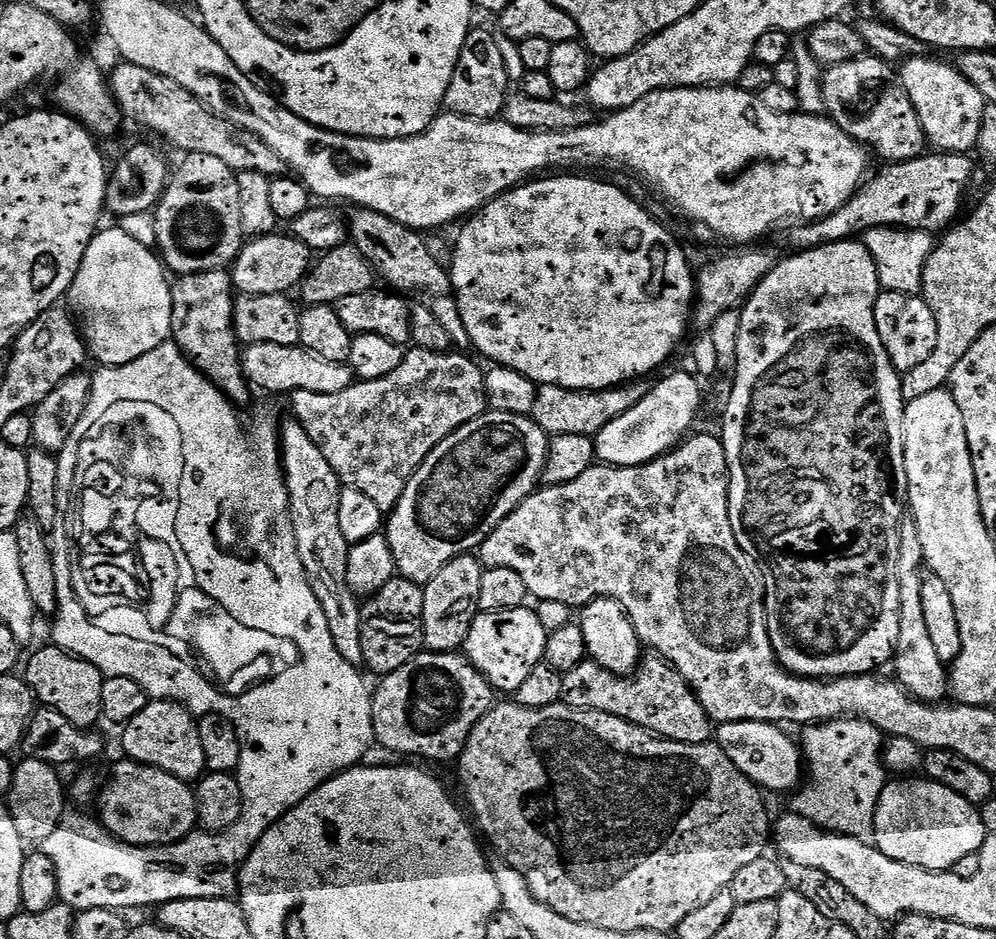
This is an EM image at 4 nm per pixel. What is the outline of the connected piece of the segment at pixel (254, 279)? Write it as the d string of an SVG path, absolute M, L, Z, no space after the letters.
M289 234L252 238L241 247L230 268L233 289L245 296L283 296L299 289L314 264L314 252Z

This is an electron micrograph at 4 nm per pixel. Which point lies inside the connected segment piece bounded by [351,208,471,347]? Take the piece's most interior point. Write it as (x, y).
(400, 254)

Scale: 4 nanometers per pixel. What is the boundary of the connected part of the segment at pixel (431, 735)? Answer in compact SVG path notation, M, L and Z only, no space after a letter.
M456 652L417 655L415 660L383 677L379 683L380 688L378 684L372 703L375 743L389 748L392 752L405 752L408 756L421 756L424 760L455 761L460 757L470 734L491 710L492 696L494 697L493 689L483 674L463 655Z

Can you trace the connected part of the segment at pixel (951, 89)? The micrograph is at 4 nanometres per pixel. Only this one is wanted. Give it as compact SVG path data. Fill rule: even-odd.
M926 56L909 57L903 61L903 68L900 69L901 84L907 92L907 96L918 112L923 130L933 145L937 144L937 149L948 154L964 154L976 144L976 132L978 122L974 118L974 102L978 100L980 91L972 80L965 77L963 72L955 65L948 66L936 60L928 60Z

